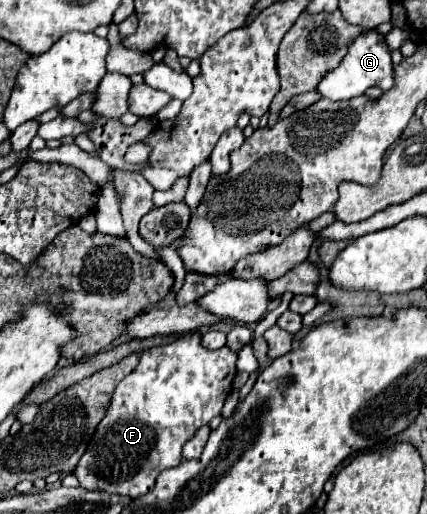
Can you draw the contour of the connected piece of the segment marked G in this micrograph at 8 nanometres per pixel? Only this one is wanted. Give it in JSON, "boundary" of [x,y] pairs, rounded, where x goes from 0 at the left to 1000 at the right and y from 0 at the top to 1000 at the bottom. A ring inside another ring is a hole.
{"boundary":[[[862,60],[838,68],[838,76],[815,91],[815,103],[801,115],[801,123],[782,138],[768,138],[745,158],[735,177],[773,196],[815,196],[838,185],[852,185],[862,169],[890,169],[895,177],[909,177],[909,169],[918,165],[918,150],[923,150],[923,134],[918,134],[913,99],[899,84],[899,68],[881,60]]]}

